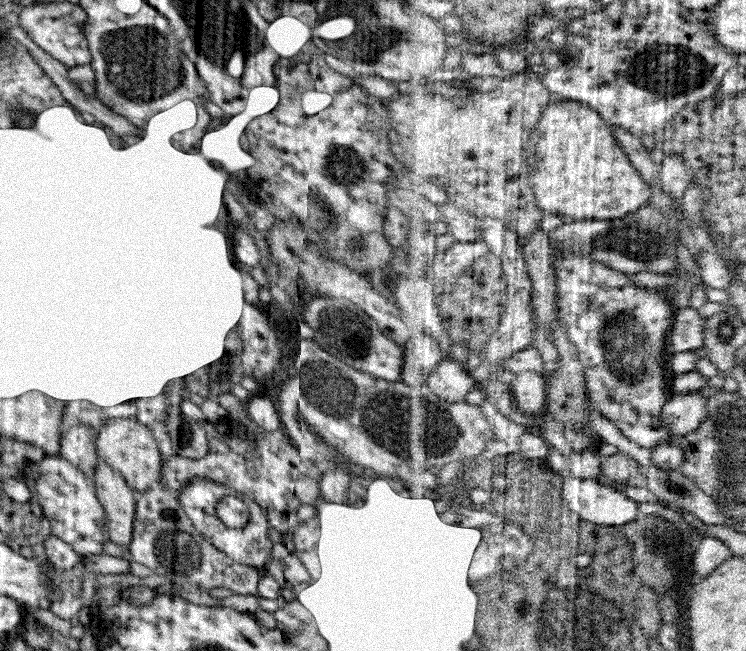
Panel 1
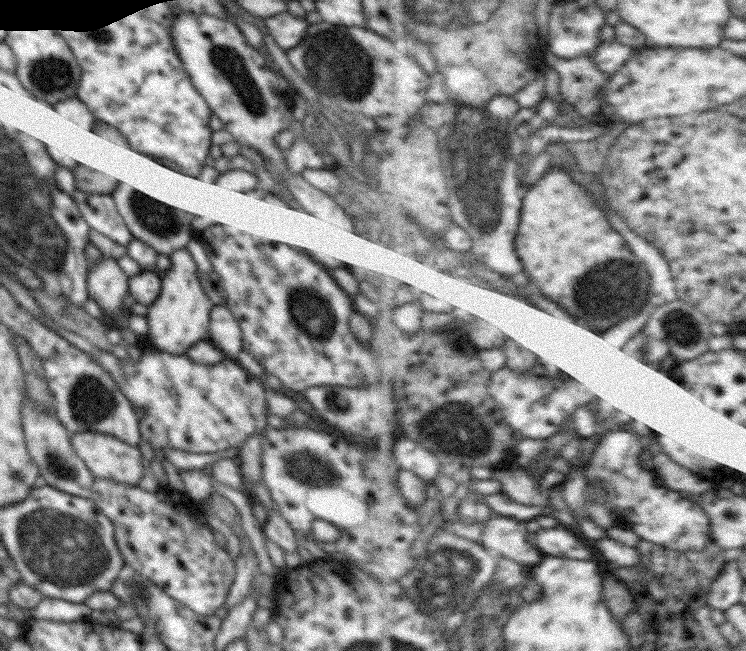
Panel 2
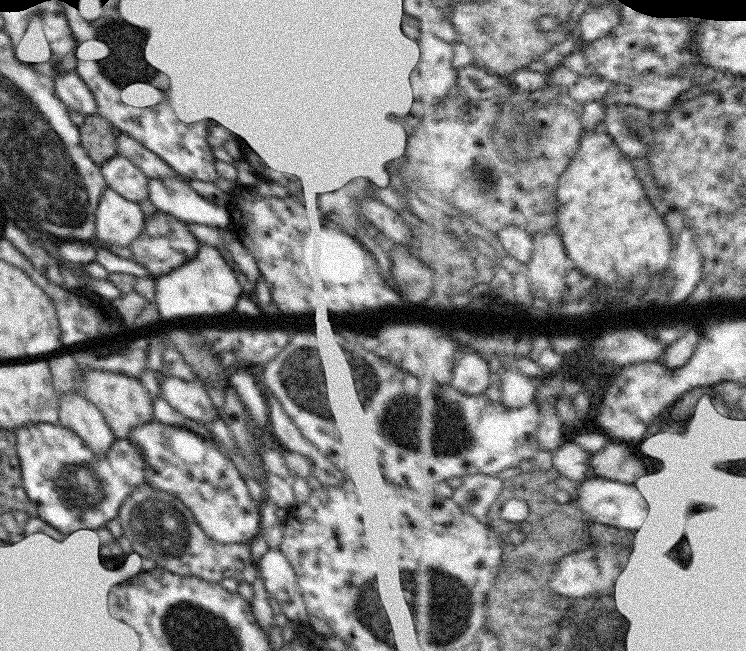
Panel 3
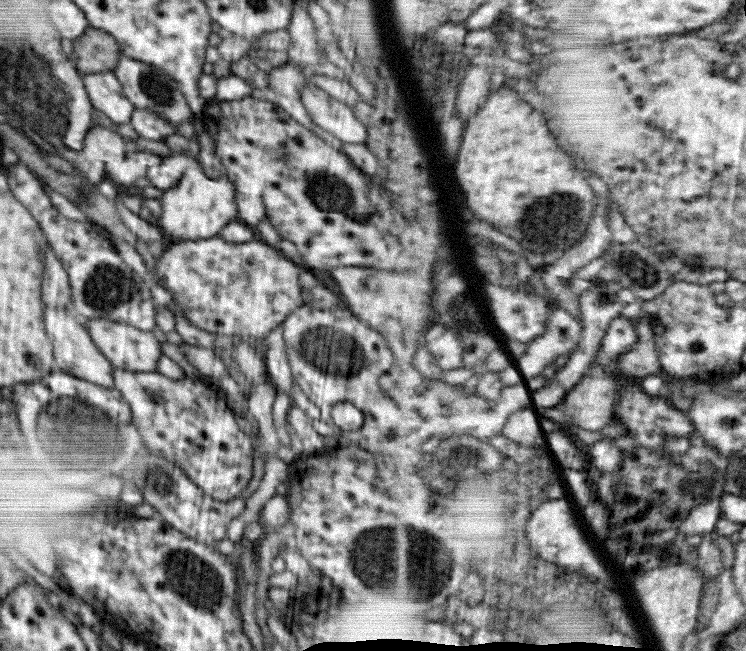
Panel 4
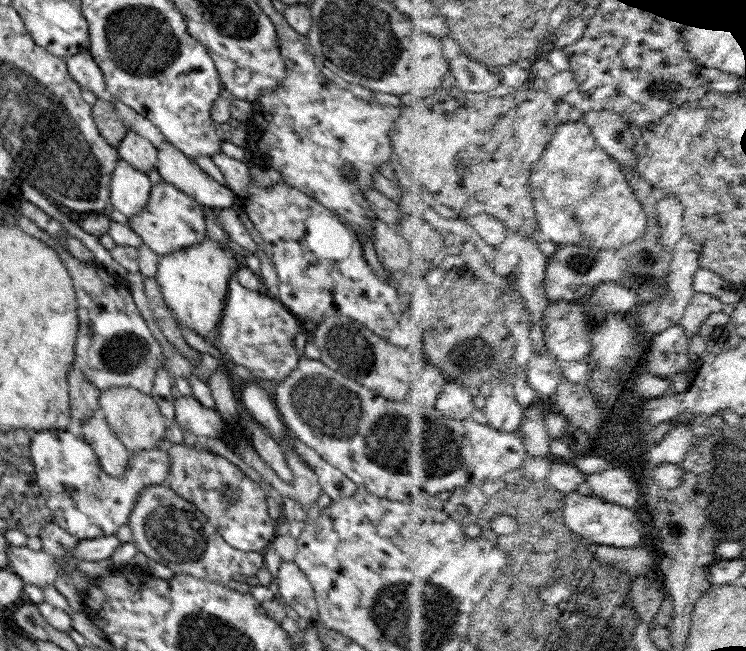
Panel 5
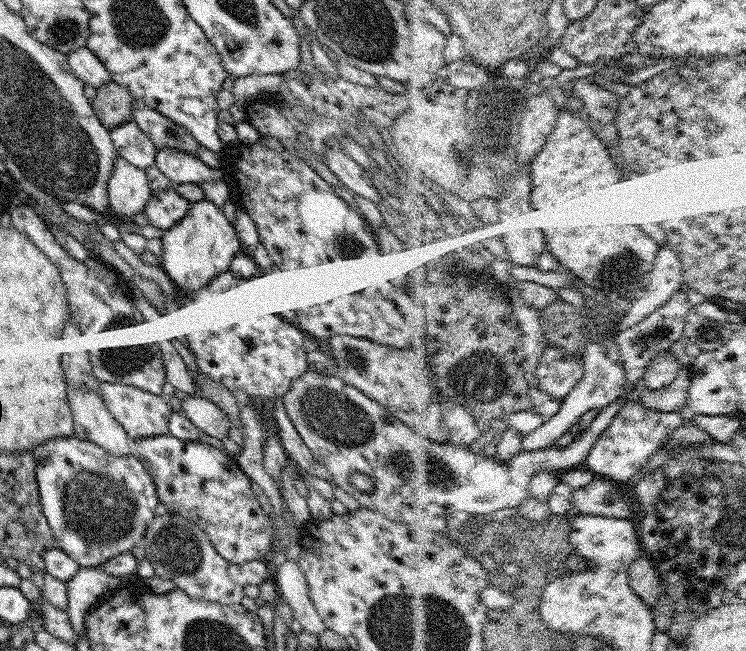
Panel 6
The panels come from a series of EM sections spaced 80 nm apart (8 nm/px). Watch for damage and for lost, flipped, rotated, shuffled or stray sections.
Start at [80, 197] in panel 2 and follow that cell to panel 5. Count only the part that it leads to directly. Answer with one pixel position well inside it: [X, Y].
[135, 150]

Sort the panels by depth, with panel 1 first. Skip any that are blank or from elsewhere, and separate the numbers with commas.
1, 5, 3, 6, 4, 2

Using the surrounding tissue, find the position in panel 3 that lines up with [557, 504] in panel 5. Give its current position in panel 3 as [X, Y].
[569, 486]

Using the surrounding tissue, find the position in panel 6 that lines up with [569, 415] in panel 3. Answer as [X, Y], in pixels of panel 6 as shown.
[562, 456]

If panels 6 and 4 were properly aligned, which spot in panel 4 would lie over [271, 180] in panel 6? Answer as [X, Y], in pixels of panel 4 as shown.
[254, 139]

